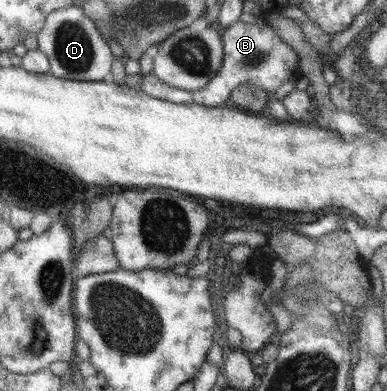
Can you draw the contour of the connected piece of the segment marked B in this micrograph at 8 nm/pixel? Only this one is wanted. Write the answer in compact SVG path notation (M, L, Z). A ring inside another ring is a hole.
M238 20L222 31L221 38L224 57L222 57L218 71L203 88L194 91L178 89L165 84L149 73L143 75L140 90L146 95L175 104L195 103L204 107L217 107L224 106L224 103L229 99L230 92L238 85L257 87L272 98L279 85L287 81L295 82L301 76L301 71L298 69L298 55L286 43L282 43L282 39L268 23L267 26L262 27L259 21L249 24Z

